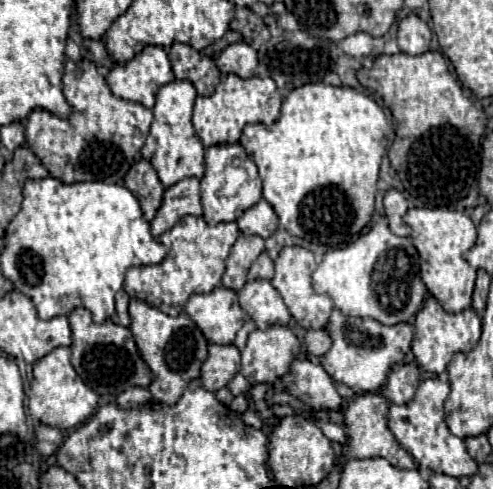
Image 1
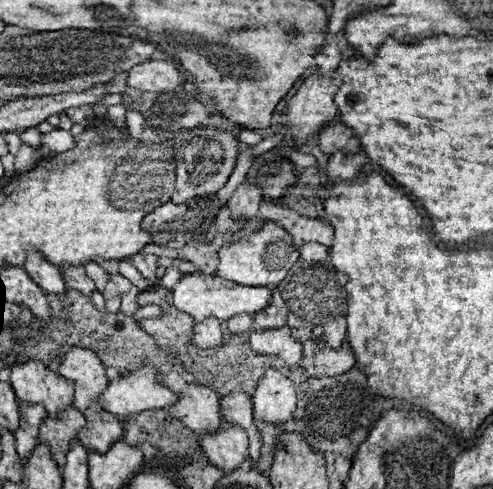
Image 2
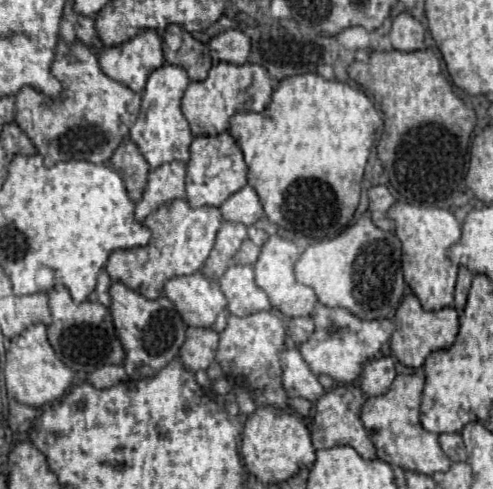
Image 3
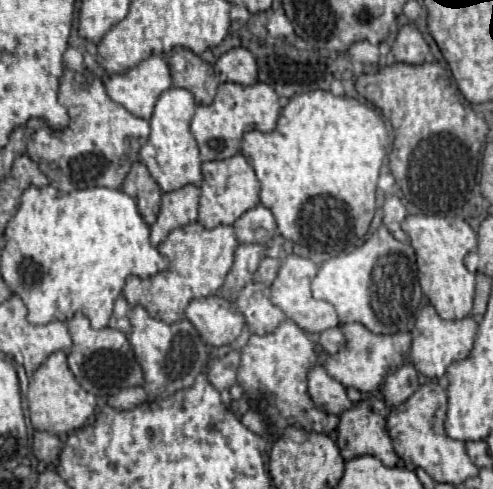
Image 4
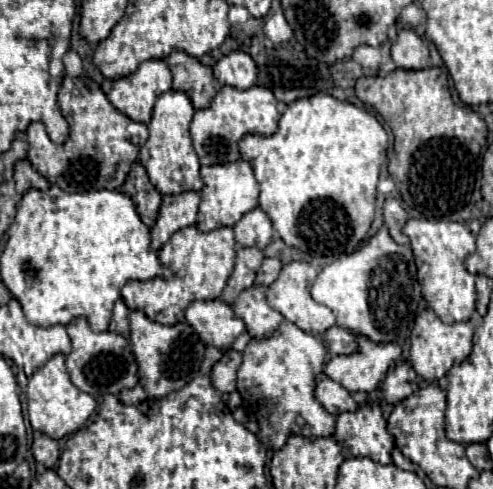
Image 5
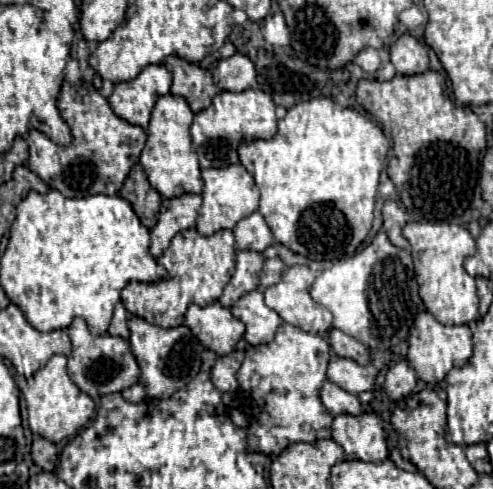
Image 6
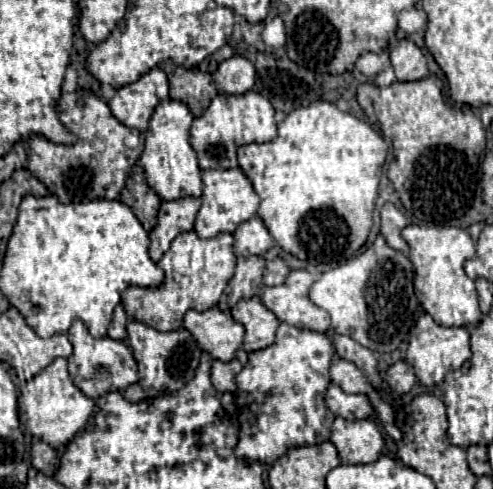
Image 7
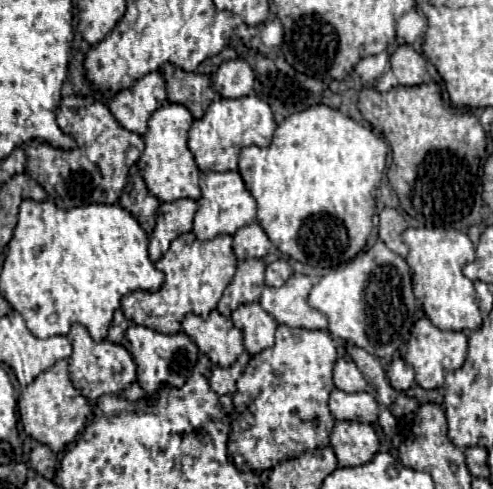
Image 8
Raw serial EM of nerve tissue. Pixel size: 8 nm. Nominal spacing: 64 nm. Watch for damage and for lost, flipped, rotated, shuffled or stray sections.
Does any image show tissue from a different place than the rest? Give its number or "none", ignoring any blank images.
2

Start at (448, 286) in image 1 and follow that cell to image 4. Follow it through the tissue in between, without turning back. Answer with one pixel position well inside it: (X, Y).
(441, 242)

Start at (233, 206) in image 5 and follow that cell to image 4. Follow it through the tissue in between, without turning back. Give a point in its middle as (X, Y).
(229, 188)

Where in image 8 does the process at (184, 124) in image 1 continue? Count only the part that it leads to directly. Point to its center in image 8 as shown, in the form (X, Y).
(171, 172)

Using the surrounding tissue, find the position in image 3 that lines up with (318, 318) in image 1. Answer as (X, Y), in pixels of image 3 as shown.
(298, 305)

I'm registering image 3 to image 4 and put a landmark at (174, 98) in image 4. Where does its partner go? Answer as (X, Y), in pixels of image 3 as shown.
(165, 78)

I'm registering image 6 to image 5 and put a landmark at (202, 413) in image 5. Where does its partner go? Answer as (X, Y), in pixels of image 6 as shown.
(202, 413)

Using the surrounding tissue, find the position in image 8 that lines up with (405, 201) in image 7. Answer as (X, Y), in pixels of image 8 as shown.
(405, 201)

